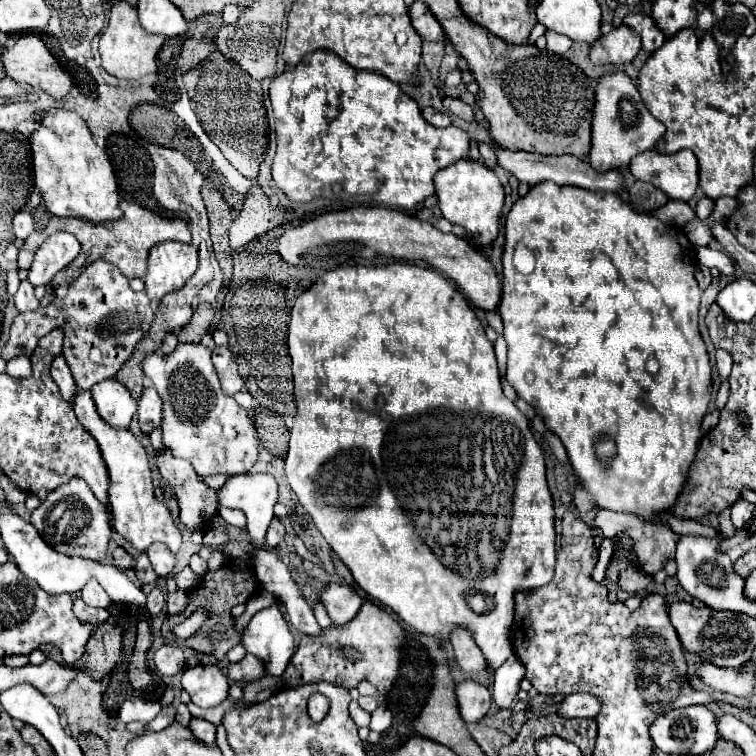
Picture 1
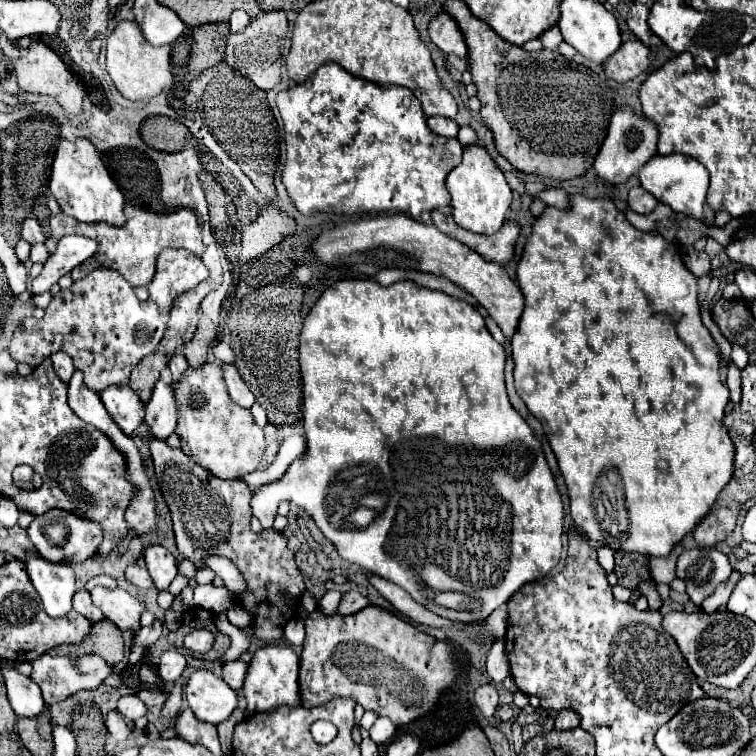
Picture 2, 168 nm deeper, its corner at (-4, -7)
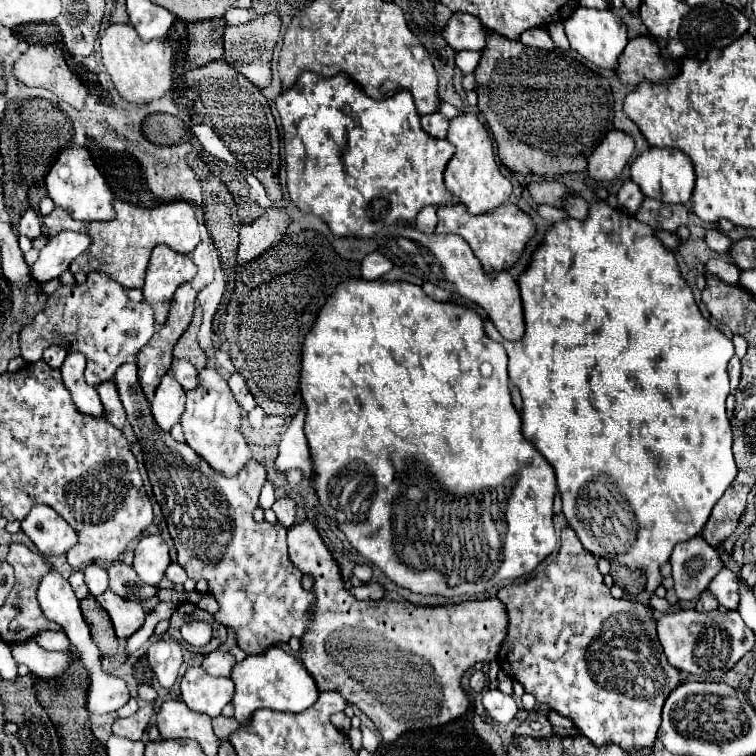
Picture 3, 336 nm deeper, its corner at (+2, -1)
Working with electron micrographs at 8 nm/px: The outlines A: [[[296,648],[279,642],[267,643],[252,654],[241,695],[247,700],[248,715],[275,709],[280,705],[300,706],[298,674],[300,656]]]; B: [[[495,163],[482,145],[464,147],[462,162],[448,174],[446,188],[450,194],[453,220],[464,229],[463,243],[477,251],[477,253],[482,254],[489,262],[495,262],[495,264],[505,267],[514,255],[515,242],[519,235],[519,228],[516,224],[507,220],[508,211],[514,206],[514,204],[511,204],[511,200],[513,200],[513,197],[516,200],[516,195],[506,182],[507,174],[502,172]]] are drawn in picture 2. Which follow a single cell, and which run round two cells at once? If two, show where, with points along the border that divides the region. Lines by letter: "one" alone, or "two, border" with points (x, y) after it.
A: one
B: two, border (506, 219), (497, 231), (490, 235), (474, 233), (464, 229)

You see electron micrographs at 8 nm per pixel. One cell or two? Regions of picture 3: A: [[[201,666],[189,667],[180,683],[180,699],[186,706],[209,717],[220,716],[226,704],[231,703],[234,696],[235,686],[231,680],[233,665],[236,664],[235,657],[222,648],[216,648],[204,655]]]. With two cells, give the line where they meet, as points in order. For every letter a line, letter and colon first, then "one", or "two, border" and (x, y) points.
A: two, border (200, 667), (211, 675), (229, 677)

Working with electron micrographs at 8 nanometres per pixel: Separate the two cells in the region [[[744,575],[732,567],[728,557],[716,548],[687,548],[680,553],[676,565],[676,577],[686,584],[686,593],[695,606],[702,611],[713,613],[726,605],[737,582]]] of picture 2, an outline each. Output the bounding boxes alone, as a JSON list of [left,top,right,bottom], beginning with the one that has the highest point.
[[676,548,733,607],[700,569,744,613]]

